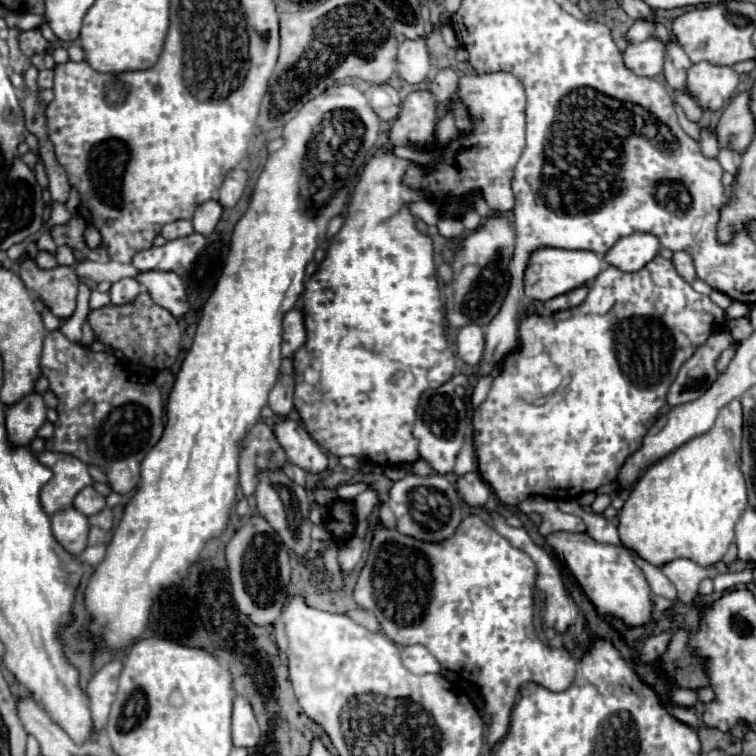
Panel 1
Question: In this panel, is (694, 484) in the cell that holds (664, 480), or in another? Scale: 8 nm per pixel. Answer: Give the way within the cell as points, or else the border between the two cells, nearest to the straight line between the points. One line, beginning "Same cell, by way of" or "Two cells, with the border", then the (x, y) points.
Same cell, by way of (667, 491)

